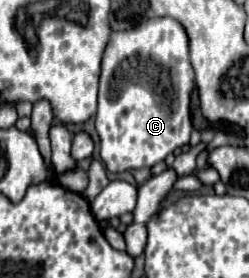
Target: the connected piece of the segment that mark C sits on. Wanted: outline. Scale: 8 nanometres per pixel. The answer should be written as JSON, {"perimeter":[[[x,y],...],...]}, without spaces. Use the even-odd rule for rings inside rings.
{"perimeter":[[[153,17],[137,29],[111,33],[101,65],[99,105],[95,129],[101,141],[101,161],[111,173],[123,173],[161,163],[177,147],[189,143],[193,125],[189,117],[189,97],[195,87],[195,73],[189,63],[189,37],[185,27],[171,17]]]}

